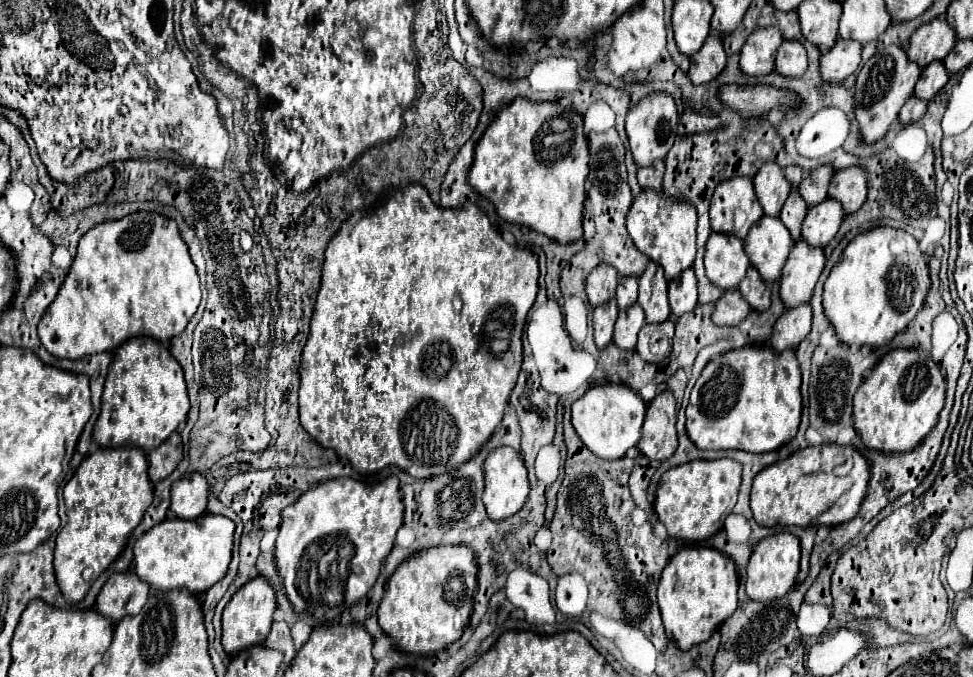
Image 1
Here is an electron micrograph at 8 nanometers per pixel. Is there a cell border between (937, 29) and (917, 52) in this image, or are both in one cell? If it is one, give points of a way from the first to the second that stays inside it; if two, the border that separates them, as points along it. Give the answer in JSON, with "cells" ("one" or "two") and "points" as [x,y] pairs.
{"cells":"one","points":[[919,52]]}

